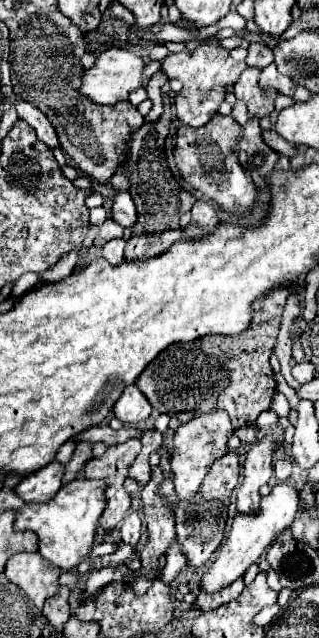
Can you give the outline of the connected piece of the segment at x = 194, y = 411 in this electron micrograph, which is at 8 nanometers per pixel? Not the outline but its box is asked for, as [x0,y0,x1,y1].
[137,285,289,427]

